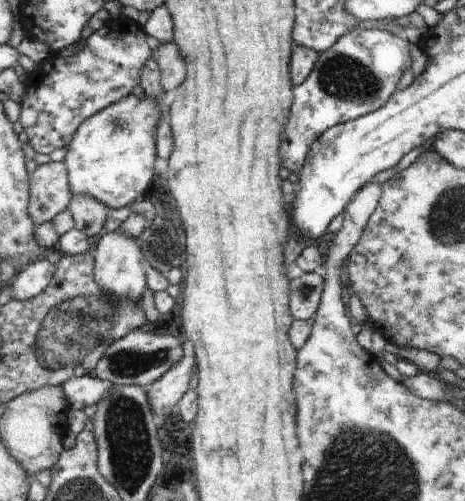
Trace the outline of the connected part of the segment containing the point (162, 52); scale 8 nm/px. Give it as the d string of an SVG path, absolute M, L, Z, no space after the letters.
M173 40L160 43L155 50L152 50L152 57L157 61L160 70L161 86L171 96L187 74L179 48Z

